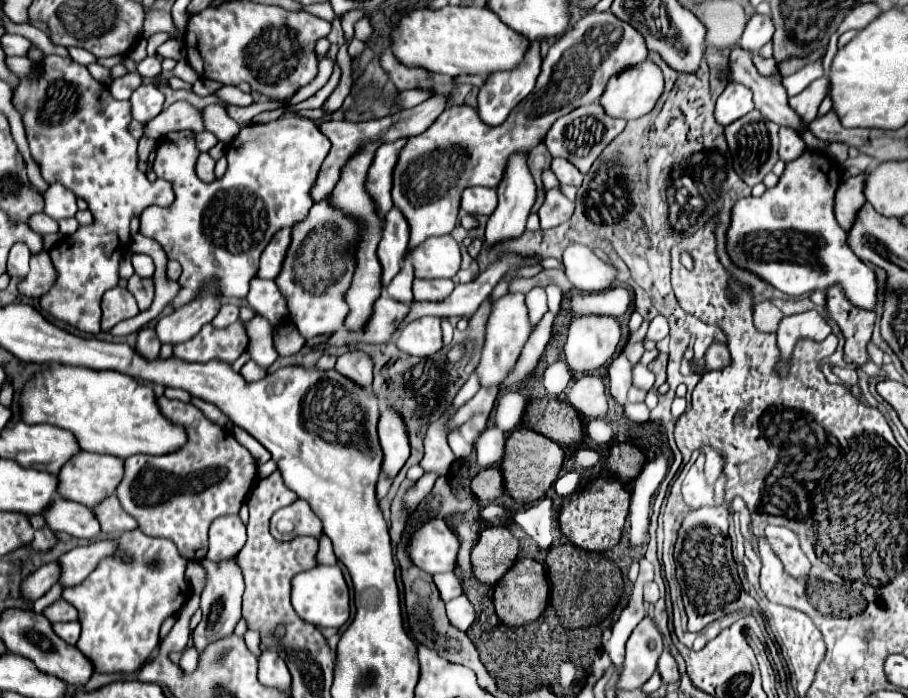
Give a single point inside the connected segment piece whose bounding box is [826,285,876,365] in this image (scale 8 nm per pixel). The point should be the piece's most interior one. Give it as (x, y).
(856, 325)

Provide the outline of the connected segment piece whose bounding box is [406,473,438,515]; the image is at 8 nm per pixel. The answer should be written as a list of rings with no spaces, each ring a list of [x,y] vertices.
[[[424,473],[424,475],[414,483],[406,495],[407,515],[414,513],[418,504],[431,492],[438,475],[435,473]]]

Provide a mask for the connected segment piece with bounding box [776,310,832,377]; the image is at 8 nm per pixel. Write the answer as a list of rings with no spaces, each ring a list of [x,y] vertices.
[[[816,310],[785,316],[778,327],[778,347],[780,347],[780,360],[776,372],[780,377],[786,377],[792,353],[796,342],[804,337],[823,341],[832,329],[824,317]]]

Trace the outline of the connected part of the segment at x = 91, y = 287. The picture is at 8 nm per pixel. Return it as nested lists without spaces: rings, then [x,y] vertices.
[[[46,55],[42,61],[44,75],[40,79],[32,79],[34,61],[26,57],[6,57],[6,67],[18,77],[18,85],[12,93],[12,105],[20,111],[22,123],[26,129],[26,139],[30,145],[32,159],[38,163],[40,173],[46,183],[62,183],[74,195],[82,197],[88,203],[88,209],[94,215],[94,223],[88,227],[80,227],[74,235],[64,237],[54,249],[48,251],[52,265],[56,265],[56,283],[52,289],[40,297],[40,307],[48,311],[52,317],[84,331],[96,335],[100,331],[100,299],[106,289],[118,285],[118,263],[126,255],[130,247],[130,219],[138,217],[146,207],[154,201],[172,203],[174,191],[172,185],[164,179],[148,181],[148,177],[138,171],[138,141],[130,135],[128,125],[132,121],[130,103],[116,101],[108,89],[108,85],[96,81],[88,69],[70,57]]]

